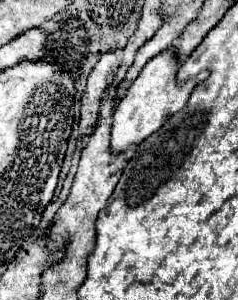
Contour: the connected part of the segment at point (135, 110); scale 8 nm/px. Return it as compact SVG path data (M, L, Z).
M169 47L169 49L161 51L159 55L155 55L141 69L139 77L131 83L131 87L127 89L127 93L123 95L123 99L119 101L119 105L115 107L115 113L113 113L111 149L115 153L127 151L131 145L141 143L151 133L155 133L173 113L177 113L179 109L185 107L187 97L191 95L191 91L195 89L195 85L199 85L201 81L205 81L209 77L209 71L203 71L195 79L189 79L187 83L179 85L177 83L177 69L179 69L179 61L175 57L175 49L173 47Z

